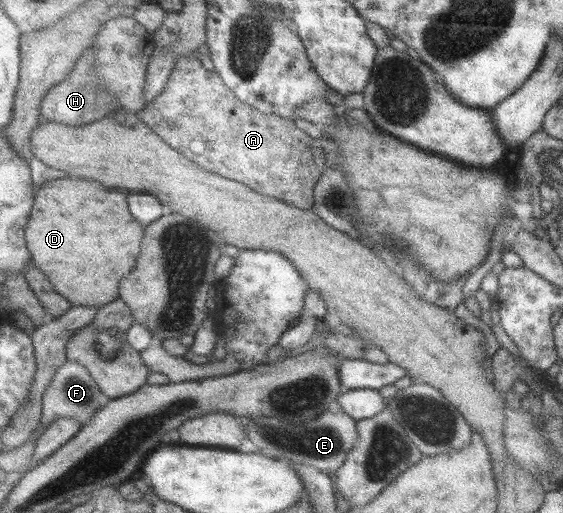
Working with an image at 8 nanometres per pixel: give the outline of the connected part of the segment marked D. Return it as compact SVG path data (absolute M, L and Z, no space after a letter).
M64 178L46 182L44 188L38 192L34 210L30 214L26 238L30 242L34 262L50 276L52 284L60 294L66 296L74 306L103 307L120 299L121 282L134 270L138 262L144 234L144 226L130 214L126 190L114 190L94 182Z

